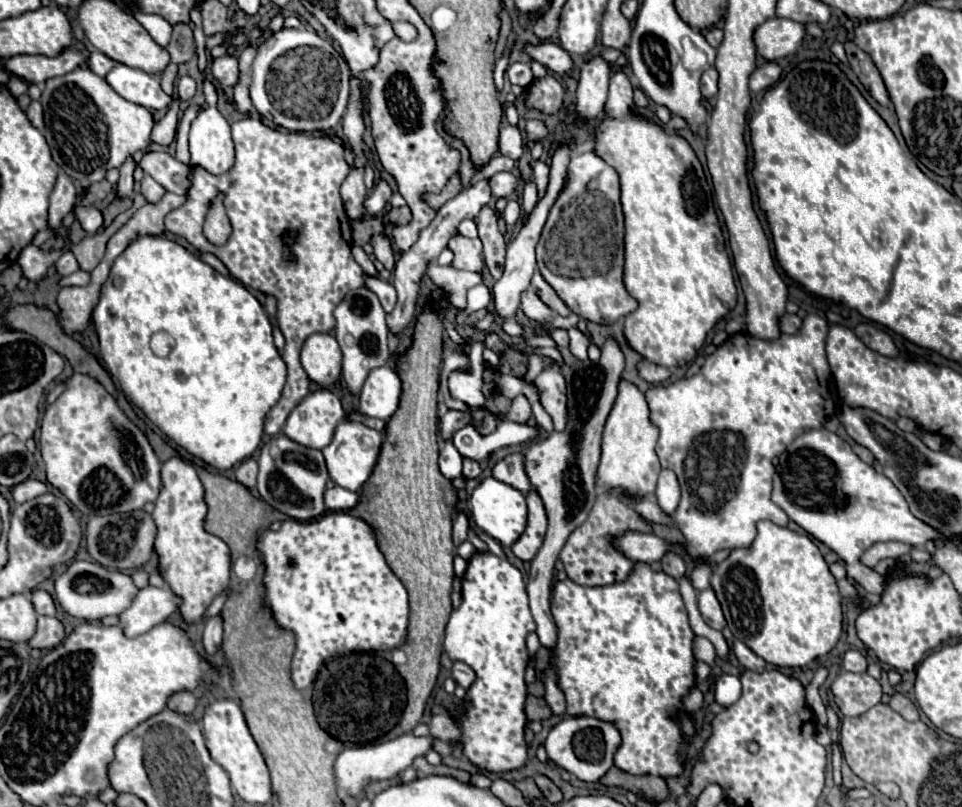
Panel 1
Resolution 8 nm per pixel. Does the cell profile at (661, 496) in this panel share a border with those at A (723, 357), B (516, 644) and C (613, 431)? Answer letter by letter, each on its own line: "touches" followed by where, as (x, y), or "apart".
A: touches (679, 486)
B: apart
C: touches (656, 482)

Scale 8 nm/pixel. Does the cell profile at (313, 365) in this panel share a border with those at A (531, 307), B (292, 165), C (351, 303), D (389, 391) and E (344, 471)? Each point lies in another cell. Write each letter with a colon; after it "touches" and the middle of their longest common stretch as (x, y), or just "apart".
A: apart
B: touches (300, 352)
C: touches (341, 352)
D: apart
E: apart

